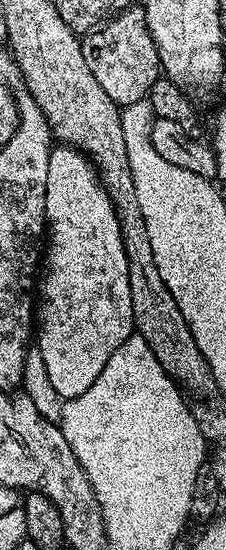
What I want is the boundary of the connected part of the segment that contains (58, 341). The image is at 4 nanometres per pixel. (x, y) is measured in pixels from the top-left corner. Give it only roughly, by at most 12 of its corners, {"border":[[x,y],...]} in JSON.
{"border":[[50,155],[38,347],[61,399],[134,331],[116,208]]}

